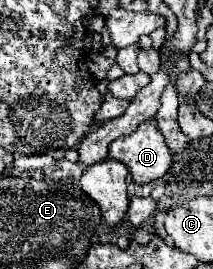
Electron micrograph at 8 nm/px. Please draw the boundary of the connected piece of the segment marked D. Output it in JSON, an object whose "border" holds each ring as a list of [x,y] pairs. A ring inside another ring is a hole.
{"border":[[[144,122],[130,136],[114,140],[110,144],[110,158],[126,164],[136,184],[160,180],[172,164],[164,136],[152,122]]]}

